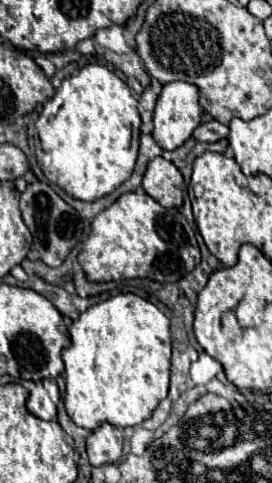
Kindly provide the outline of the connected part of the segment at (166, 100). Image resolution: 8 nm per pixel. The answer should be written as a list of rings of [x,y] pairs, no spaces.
[[[184,81],[166,83],[154,107],[154,141],[166,151],[178,149],[200,125],[200,113],[202,107],[198,103],[196,85]]]

